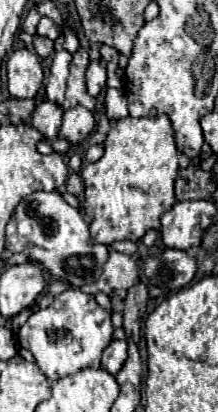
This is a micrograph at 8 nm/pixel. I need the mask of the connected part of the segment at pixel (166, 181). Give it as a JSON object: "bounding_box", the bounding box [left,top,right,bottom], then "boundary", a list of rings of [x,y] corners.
{"bounding_box":[81,115,179,245],"boundary":[[[167,115],[155,119],[125,117],[111,123],[103,157],[81,169],[85,183],[83,211],[87,219],[91,219],[93,243],[111,245],[121,239],[141,241],[149,229],[159,231],[159,217],[175,203],[173,183],[179,171],[177,153]]]}

